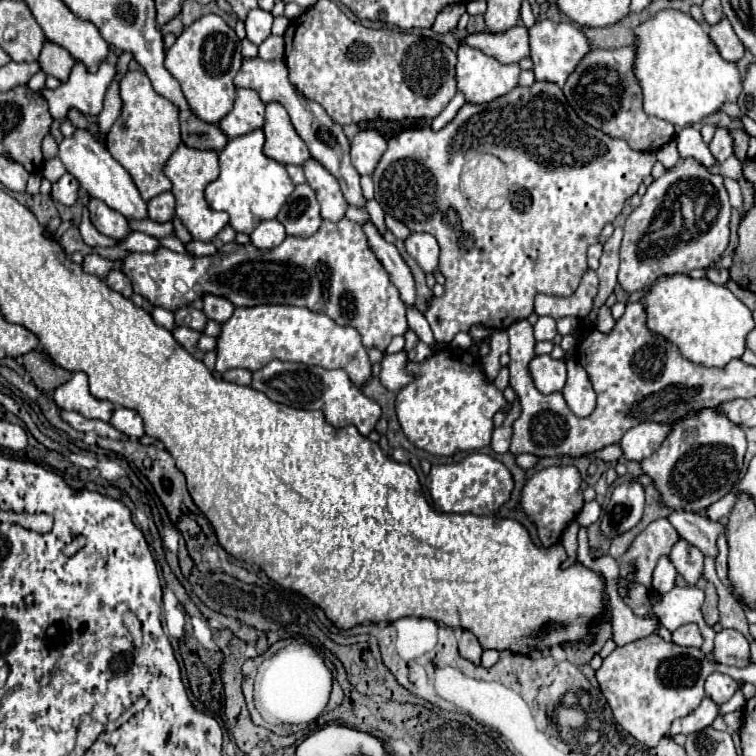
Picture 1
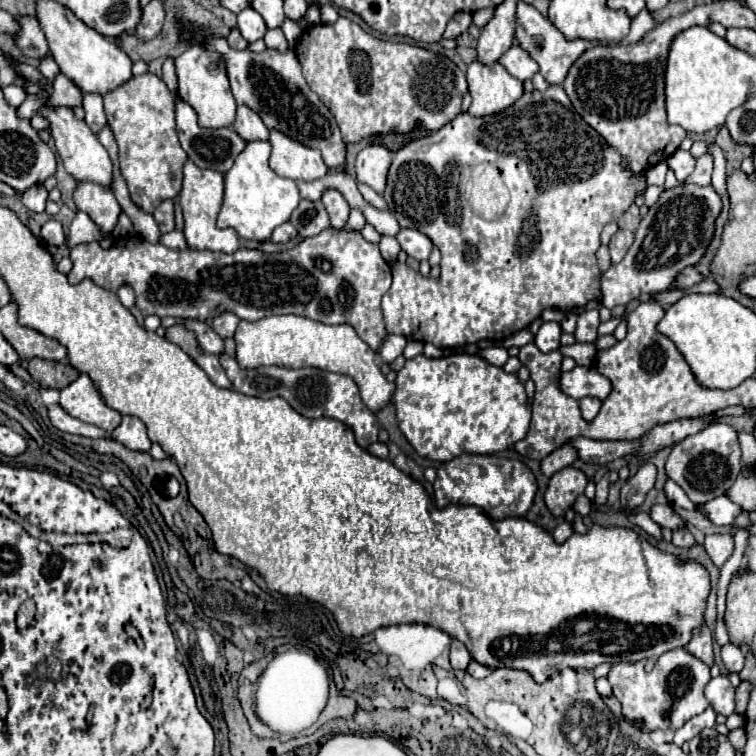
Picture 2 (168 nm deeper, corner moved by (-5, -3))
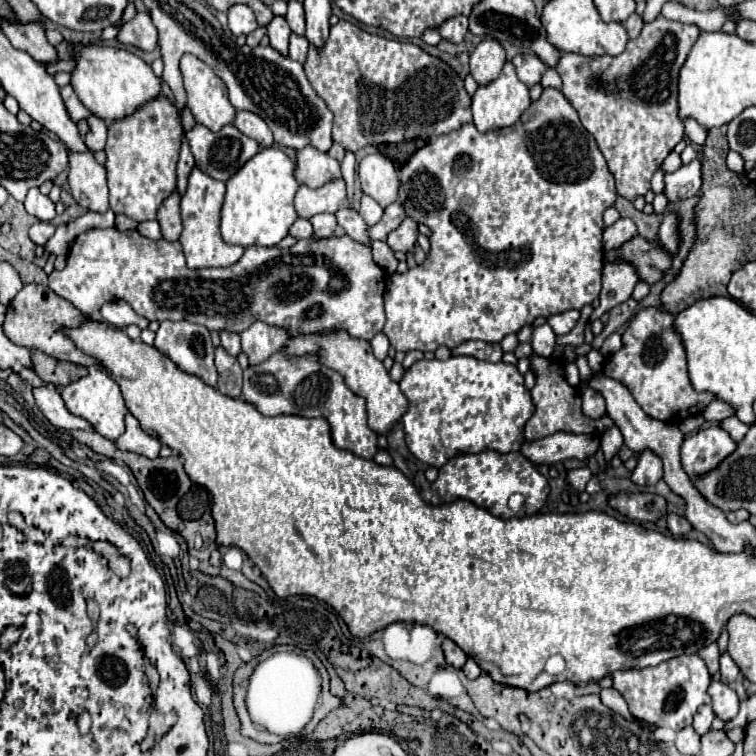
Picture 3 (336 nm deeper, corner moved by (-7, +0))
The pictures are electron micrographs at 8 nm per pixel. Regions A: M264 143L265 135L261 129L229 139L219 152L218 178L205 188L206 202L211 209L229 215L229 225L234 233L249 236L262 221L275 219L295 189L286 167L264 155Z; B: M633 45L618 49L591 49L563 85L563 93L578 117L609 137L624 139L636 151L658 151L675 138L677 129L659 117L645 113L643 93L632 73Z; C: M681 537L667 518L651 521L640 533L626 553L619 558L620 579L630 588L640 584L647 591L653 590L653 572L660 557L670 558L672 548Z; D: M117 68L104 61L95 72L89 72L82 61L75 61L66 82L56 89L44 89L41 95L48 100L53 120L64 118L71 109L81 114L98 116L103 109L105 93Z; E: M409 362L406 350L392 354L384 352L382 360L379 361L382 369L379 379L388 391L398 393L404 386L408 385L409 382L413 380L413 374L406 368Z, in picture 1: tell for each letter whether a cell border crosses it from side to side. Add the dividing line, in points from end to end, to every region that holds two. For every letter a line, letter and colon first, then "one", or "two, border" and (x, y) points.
A: one
B: one
C: one
D: one
E: one

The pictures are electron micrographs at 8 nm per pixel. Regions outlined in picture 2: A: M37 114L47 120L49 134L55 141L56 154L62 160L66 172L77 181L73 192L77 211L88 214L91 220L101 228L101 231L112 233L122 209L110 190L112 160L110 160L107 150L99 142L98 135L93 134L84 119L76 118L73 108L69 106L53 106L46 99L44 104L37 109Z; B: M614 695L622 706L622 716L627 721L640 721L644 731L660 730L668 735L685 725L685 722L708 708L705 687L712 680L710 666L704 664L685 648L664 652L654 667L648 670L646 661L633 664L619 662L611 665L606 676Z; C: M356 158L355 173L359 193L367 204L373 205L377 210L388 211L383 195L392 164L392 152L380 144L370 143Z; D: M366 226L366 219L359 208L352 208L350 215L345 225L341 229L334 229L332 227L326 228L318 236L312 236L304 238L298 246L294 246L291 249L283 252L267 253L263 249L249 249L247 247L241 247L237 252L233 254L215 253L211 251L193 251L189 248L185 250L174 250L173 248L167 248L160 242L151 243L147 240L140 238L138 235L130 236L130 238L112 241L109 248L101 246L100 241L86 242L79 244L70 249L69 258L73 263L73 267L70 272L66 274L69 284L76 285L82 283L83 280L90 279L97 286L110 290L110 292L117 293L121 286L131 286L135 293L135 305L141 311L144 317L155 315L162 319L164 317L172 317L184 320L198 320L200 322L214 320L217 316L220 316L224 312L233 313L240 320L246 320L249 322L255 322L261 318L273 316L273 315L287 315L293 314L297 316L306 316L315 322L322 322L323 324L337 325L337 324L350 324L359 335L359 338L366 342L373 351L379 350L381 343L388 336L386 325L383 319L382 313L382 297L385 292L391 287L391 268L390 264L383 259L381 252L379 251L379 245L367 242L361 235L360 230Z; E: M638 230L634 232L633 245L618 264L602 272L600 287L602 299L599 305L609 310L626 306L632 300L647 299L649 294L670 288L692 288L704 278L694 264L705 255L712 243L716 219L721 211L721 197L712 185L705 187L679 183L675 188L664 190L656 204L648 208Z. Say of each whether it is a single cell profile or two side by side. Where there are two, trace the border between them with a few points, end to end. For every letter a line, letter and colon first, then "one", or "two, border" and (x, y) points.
A: two, border (77, 181), (86, 180), (109, 187)
B: one
C: two, border (358, 183), (368, 185), (382, 197)
D: one
E: two, border (693, 267), (687, 266), (672, 281), (670, 287)

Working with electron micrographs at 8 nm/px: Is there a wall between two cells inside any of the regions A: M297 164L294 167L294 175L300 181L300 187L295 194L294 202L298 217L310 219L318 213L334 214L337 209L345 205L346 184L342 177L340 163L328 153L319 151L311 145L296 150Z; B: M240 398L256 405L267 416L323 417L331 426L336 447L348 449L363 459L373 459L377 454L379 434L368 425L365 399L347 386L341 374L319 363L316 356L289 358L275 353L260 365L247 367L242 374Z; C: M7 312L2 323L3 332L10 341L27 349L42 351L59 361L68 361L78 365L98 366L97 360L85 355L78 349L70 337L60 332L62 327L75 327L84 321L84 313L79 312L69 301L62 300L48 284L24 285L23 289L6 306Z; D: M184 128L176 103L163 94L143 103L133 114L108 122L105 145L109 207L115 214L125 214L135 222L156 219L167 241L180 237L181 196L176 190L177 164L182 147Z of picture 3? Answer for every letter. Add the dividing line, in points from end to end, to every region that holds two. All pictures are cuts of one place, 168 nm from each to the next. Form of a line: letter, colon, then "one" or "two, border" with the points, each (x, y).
A: two, border (341, 176), (327, 180), (315, 187), (300, 184)
B: one
C: one
D: two, border (176, 190), (158, 207), (156, 218)

